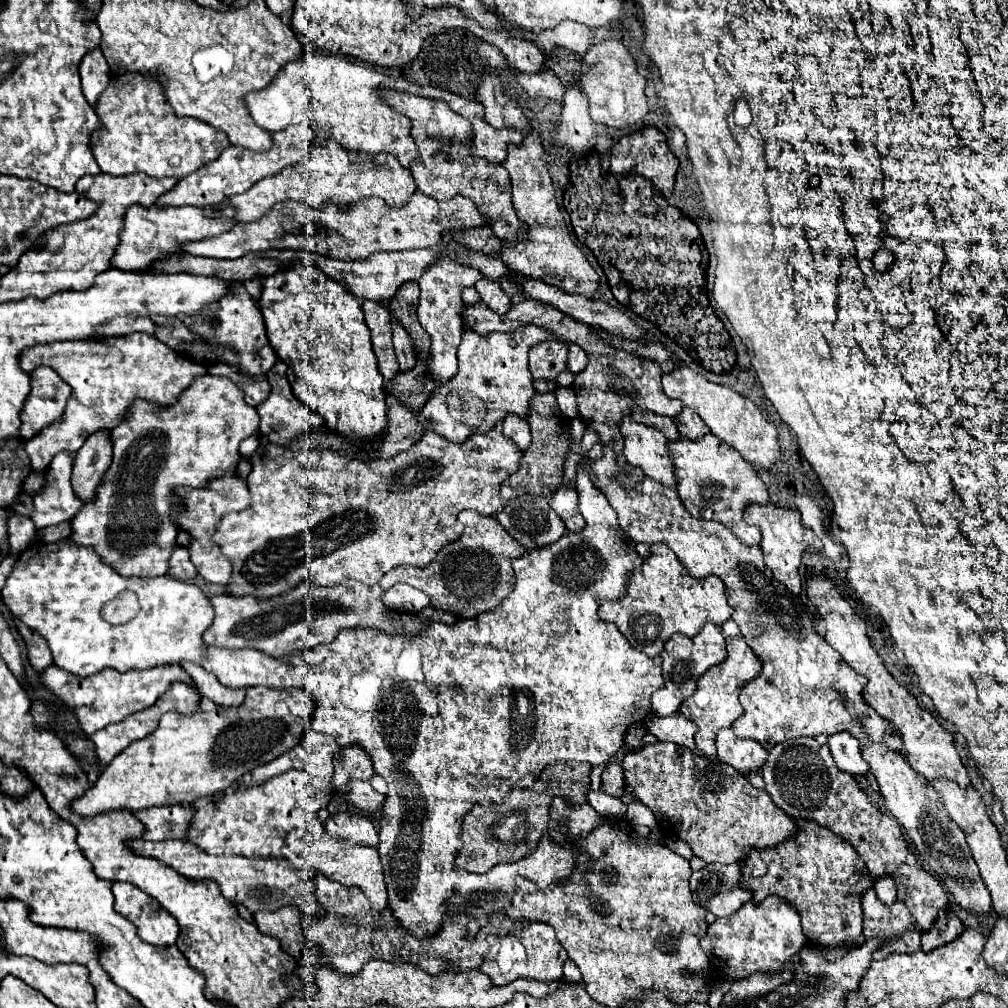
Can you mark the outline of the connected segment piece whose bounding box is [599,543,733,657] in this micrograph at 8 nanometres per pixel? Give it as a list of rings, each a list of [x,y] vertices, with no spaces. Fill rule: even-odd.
[[[653,543],[651,555],[643,561],[643,567],[629,573],[627,593],[621,599],[603,603],[599,609],[603,621],[613,621],[629,643],[649,657],[657,657],[671,635],[681,633],[693,637],[707,623],[723,625],[731,613],[733,607],[727,603],[723,581],[719,577],[691,577],[665,543]]]

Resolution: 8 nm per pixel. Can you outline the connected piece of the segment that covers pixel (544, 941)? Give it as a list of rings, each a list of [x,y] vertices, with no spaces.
[[[533,923],[521,931],[507,935],[491,935],[491,949],[485,955],[481,971],[491,977],[493,985],[501,987],[515,979],[537,979],[543,983],[559,981],[563,977],[563,963],[567,961],[567,951],[555,937],[555,931],[545,923]]]

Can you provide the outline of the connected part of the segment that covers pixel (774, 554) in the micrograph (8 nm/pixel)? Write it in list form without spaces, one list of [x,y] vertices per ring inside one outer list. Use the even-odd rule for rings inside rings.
[[[767,503],[765,507],[761,505],[749,505],[745,509],[745,521],[747,523],[755,523],[761,529],[761,549],[765,555],[765,565],[773,571],[773,577],[779,583],[785,583],[785,587],[799,597],[801,593],[801,577],[799,577],[799,565],[801,565],[801,557],[807,549],[821,549],[821,541],[817,539],[817,535],[807,529],[801,523],[799,511],[797,509],[785,509],[785,507],[775,507],[773,503]]]

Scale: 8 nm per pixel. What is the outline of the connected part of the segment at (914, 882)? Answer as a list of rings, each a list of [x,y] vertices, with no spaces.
[[[905,863],[891,877],[897,883],[897,897],[905,901],[905,907],[913,913],[917,929],[929,929],[939,911],[951,911],[945,887],[929,871]]]

